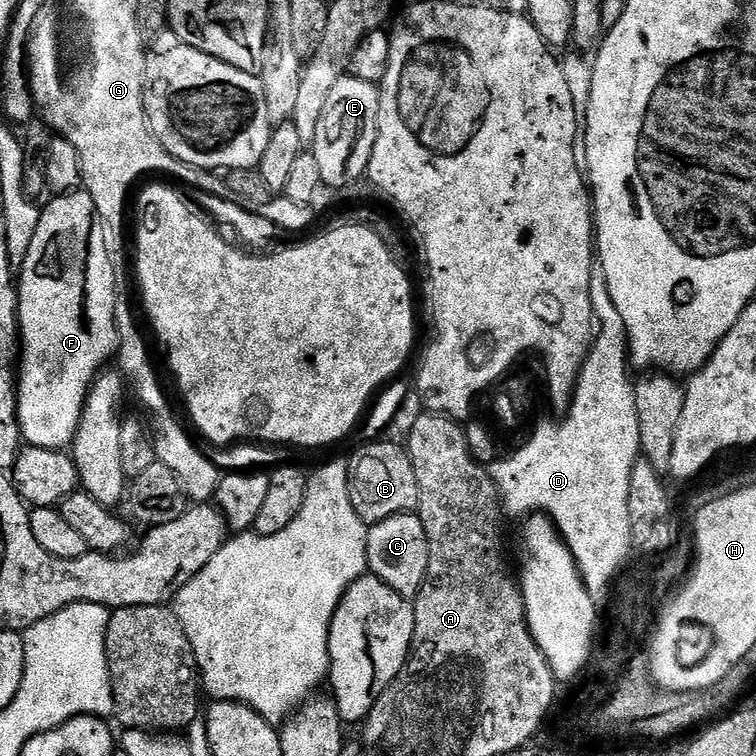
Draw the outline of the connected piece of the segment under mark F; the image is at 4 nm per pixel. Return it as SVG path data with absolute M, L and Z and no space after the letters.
M77 190L64 196L53 195L51 199L48 205L43 205L29 252L18 270L22 351L18 361L16 409L20 415L20 434L25 445L64 450L76 437L76 428L92 384L107 365L104 363L117 355L120 335L114 314L114 266L110 266L110 254L106 254L105 229L98 226L94 198L90 198L86 190Z

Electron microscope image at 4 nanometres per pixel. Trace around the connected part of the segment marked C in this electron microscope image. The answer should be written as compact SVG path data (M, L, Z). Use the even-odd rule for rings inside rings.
M403 512L371 525L368 530L366 554L371 575L386 582L386 586L390 586L400 596L415 597L426 578L428 565L426 530L422 526L419 515Z

